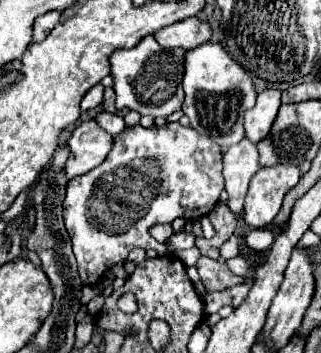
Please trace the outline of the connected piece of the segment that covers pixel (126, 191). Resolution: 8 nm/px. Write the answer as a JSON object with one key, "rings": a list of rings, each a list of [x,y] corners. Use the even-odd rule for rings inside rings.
{"rings":[[[172,122],[172,124],[166,124],[166,126],[154,126],[154,128],[144,128],[144,126],[128,126],[124,128],[112,142],[112,150],[110,154],[106,156],[106,160],[96,166],[94,170],[90,170],[88,174],[82,174],[82,176],[76,176],[74,180],[68,182],[68,192],[66,192],[66,198],[62,202],[62,208],[64,208],[64,220],[66,220],[66,230],[70,234],[70,240],[72,240],[72,246],[74,246],[74,256],[76,256],[76,262],[78,262],[78,272],[80,272],[80,278],[84,284],[96,284],[100,282],[106,272],[118,264],[118,262],[124,262],[128,252],[134,250],[134,248],[142,248],[142,250],[155,250],[158,252],[158,256],[166,255],[168,252],[168,245],[166,243],[160,243],[156,241],[150,234],[148,234],[148,228],[152,224],[170,224],[174,218],[182,216],[186,220],[200,220],[202,216],[210,214],[210,210],[216,206],[216,202],[220,200],[220,194],[224,192],[224,176],[222,176],[222,152],[220,152],[220,146],[214,144],[208,136],[202,136],[198,134],[194,128],[184,128],[180,122]]]}

